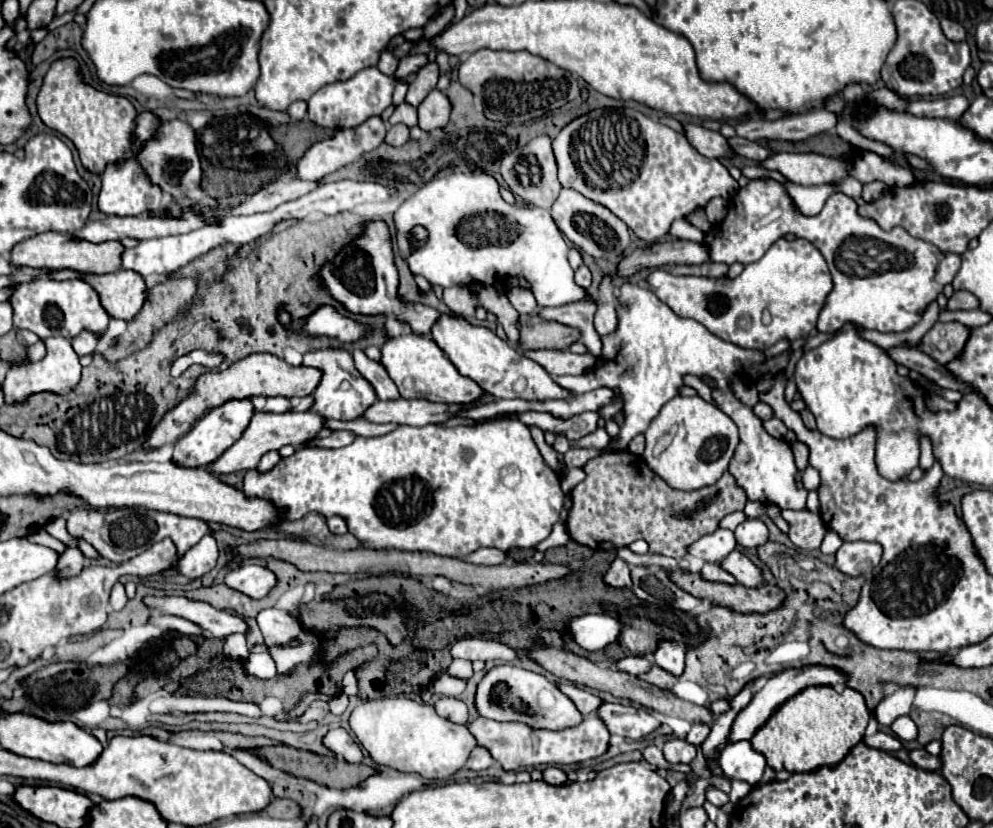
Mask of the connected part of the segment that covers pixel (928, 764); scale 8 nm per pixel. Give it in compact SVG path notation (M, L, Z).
M914 749L910 751L910 759L914 761L914 765L926 769L926 771L940 771L940 757L930 755L926 749Z

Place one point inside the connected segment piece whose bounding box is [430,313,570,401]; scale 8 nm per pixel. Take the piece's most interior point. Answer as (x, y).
(478, 353)

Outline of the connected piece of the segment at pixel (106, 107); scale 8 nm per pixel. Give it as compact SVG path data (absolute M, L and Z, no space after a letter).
M60 59L50 65L36 97L36 109L46 127L58 131L74 143L82 165L90 173L102 175L106 165L126 161L134 153L132 137L136 131L138 111L128 99L96 91L94 87L82 83L78 63L74 59Z

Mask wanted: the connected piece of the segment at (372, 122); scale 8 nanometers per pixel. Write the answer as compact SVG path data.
M372 117L354 129L340 129L332 139L324 139L324 141L316 143L304 153L304 157L296 165L296 177L298 179L310 179L310 181L326 177L326 175L338 171L340 167L360 159L364 153L374 151L380 143L384 143L384 137L386 137L386 125L382 123L380 117Z

